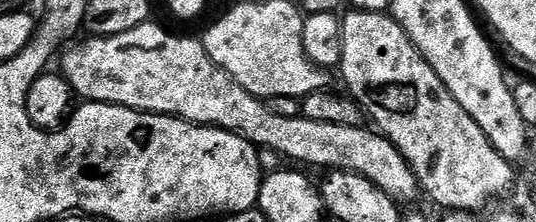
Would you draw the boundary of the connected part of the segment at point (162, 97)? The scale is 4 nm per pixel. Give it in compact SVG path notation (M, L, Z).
M148 20L129 32L121 32L108 38L91 36L86 39L88 42L83 42L80 46L72 45L62 55L64 58L61 73L76 95L88 102L124 106L146 114L168 114L174 118L184 118L186 122L194 122L196 126L215 126L219 130L228 130L229 133L241 136L256 148L271 150L283 160L292 158L295 161L292 163L302 164L304 167L324 166L324 171L327 172L348 170L351 174L360 174L373 184L377 184L377 188L381 188L400 204L406 204L415 197L420 197L419 182L410 164L382 134L374 129L367 130L368 128L363 126L341 128L341 124L321 124L318 120L309 120L302 116L298 118L275 116L264 99L255 98L249 92L245 92L245 88L241 88L237 80L233 80L220 66L213 64L209 52L198 37L178 38L177 35L170 34L165 27L154 26L153 23L154 21Z

